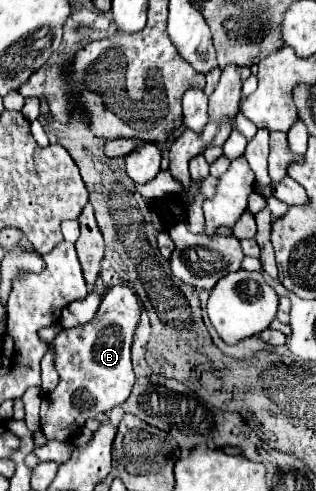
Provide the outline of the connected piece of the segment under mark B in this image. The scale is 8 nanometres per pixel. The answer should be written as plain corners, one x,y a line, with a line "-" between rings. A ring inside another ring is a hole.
116,285
106,291
100,307
98,307
96,317
90,323
86,323
82,327
74,327
74,329
62,329
55,337
54,363
56,363
56,371
60,375
60,383
52,393
44,395
40,407
41,424
47,427
47,432
44,432
44,435
46,437
57,435
57,438
56,436
47,437
48,440
70,441
70,439
74,439
74,435
84,427
86,419
96,419
96,417
104,415
106,411
110,411
112,407
122,405
128,399
132,385
134,385
130,347
132,347
134,327
138,325
138,319
140,319
138,297
134,295
134,291
130,287

